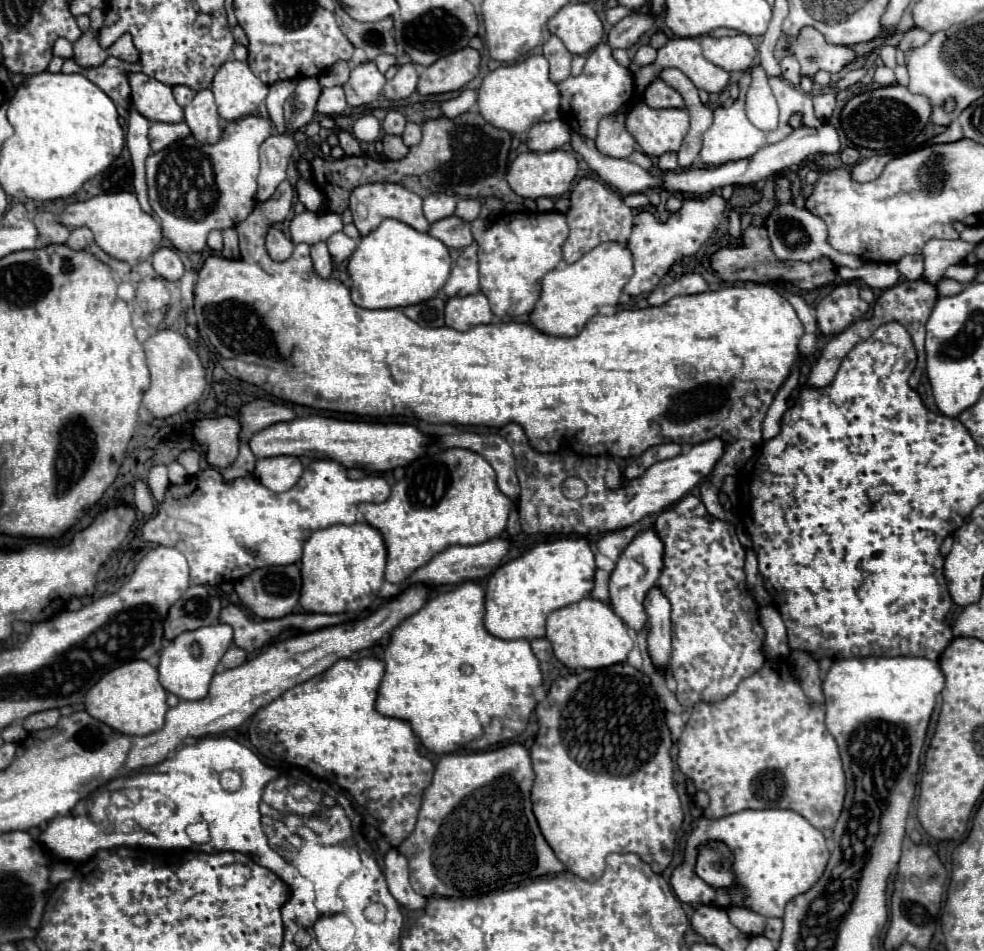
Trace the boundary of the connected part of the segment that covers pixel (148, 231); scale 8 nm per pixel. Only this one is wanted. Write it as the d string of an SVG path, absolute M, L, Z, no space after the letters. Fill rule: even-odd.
M122 191L122 193L108 193L108 195L98 195L88 201L76 201L70 203L62 213L60 213L60 223L78 229L78 227L88 227L94 233L96 245L110 257L118 261L126 261L130 265L138 265L146 261L154 249L158 249L158 243L162 239L162 227L154 219L154 215L146 215L140 209L140 203L134 193Z

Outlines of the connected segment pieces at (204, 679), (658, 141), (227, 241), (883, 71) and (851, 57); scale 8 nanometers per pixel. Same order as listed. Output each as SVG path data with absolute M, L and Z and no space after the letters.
M218 623L218 625L180 633L176 639L172 639L166 647L162 647L162 655L160 655L158 671L160 671L162 687L166 691L178 695L180 699L188 699L188 701L206 697L210 679L216 671L216 665L220 663L226 649L232 645L232 637L234 637L232 633L234 631L230 625Z
M640 101L628 111L626 129L630 131L630 135L634 135L634 139L638 141L638 145L642 147L642 151L646 155L660 157L668 151L680 149L682 139L688 133L688 111L684 111L684 109L652 109L644 101Z
M224 229L224 249L222 249L222 257L224 259L240 259L240 247L238 247L238 235L236 229Z
M880 65L880 67L876 67L874 79L876 79L876 83L880 83L880 85L892 85L892 83L894 83L894 71L888 69L888 67L884 67L884 65Z
M804 27L790 43L788 51L798 59L800 75L810 79L814 79L818 71L838 73L858 59L850 47L828 43L824 35L814 27Z

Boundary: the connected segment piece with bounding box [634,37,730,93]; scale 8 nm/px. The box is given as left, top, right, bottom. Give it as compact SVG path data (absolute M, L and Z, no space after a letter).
M670 39L662 49L658 49L658 57L654 63L642 67L635 73L634 81L636 89L639 92L643 92L646 89L646 86L653 82L656 78L659 77L660 72L664 67L676 67L680 69L682 73L686 73L690 77L690 81L698 87L698 89L704 89L708 93L720 93L728 81L730 81L730 73L716 67L714 63L710 63L704 55L702 55L702 49L700 49L700 43L698 39Z

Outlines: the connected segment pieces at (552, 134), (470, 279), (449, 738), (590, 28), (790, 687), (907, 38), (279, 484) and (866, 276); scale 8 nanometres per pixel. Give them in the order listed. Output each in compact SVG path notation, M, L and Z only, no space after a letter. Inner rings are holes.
M560 119L532 125L526 139L530 151L554 151L566 143L570 143L570 127Z
M474 241L472 245L468 245L458 261L454 263L454 269L450 273L450 279L444 285L444 293L446 297L464 297L470 293L478 293L478 259L476 259L476 251L478 251L478 243Z
M464 581L450 591L436 593L418 613L402 621L392 631L384 651L384 665L386 673L376 699L378 713L408 721L422 745L438 755L462 751L462 745L470 745L478 737L494 737L494 741L502 743L518 737L536 707L534 689L542 685L540 663L530 649L530 641L504 641L486 631L484 587L474 581Z
M568 3L548 21L548 29L552 35L562 37L572 55L590 53L602 39L602 21L588 3Z
M766 661L758 673L738 685L736 695L732 693L720 703L694 705L678 745L678 767L686 777L694 779L696 789L706 791L710 797L710 805L704 809L708 819L722 819L744 809L792 809L816 829L824 829L834 827L840 817L846 787L838 745L824 725L824 709L816 709L804 695L788 663L780 667Z
M914 27L914 29L906 31L906 35L904 35L904 39L900 41L900 45L898 45L898 47L900 47L902 51L910 51L910 49L916 49L916 47L924 45L924 43L926 43L930 37L932 37L932 33L924 31L924 29Z
M294 455L258 459L256 467L254 467L254 475L270 491L282 493L286 489L292 489L298 483L298 479L302 475L302 463Z
M864 263L858 269L840 267L838 275L844 281L862 279L872 289L888 289L888 287L894 287L900 281L900 273L898 273L894 263Z

